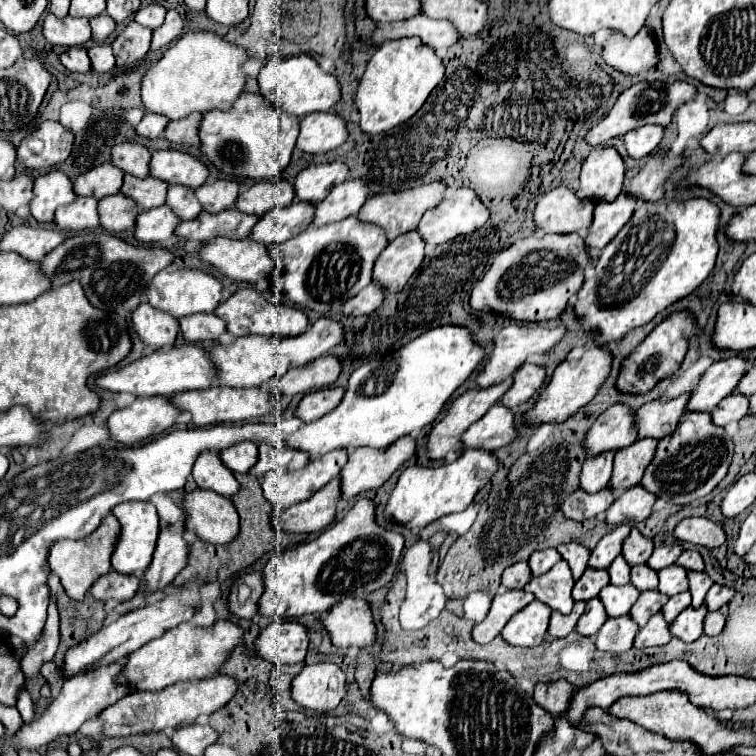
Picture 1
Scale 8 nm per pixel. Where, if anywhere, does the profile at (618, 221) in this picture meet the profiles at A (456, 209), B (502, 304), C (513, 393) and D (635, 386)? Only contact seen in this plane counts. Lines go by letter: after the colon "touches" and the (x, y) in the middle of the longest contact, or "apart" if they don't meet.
A: apart
B: touches (585, 246)
C: apart
D: apart

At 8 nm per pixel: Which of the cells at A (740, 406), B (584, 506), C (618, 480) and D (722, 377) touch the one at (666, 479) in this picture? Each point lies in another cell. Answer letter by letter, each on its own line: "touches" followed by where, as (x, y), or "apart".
A: touches (714, 423)
B: apart
C: touches (650, 462)
D: touches (697, 411)

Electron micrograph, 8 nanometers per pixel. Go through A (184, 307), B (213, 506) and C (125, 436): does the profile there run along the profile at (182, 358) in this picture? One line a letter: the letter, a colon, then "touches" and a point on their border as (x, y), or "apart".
A: apart
B: apart
C: touches (151, 396)

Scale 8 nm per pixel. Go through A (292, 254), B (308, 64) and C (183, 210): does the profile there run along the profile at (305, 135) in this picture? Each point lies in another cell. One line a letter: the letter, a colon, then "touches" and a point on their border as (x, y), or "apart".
A: apart
B: touches (317, 111)
C: apart

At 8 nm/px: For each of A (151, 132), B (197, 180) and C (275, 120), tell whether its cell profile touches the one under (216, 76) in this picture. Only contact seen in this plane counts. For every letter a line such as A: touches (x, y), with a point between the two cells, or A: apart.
A: touches (159, 115)
B: apart
C: touches (223, 109)

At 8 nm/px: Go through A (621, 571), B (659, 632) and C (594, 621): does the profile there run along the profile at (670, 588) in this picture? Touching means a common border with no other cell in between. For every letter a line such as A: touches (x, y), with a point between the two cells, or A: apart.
A: apart
B: apart
C: apart

